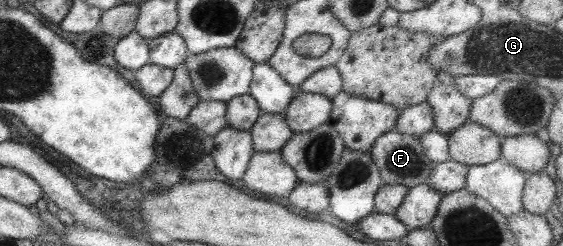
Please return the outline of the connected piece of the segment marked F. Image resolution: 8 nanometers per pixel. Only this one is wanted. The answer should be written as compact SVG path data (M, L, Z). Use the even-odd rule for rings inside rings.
M394 130L380 135L368 151L384 184L415 187L426 183L434 163L427 159L417 136Z

